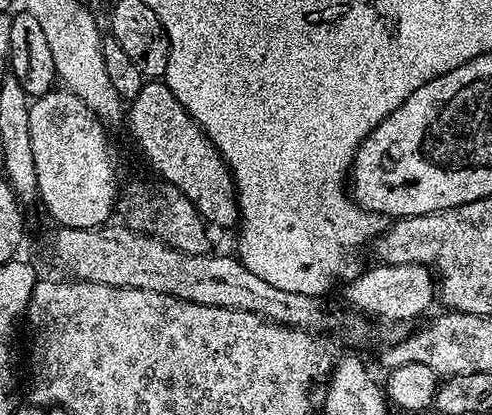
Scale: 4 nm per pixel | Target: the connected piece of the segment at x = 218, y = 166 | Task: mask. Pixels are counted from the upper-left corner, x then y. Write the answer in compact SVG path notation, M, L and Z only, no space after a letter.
M149 79L142 84L139 95L128 106L127 125L128 121L138 151L145 156L146 163L161 176L160 180L164 184L171 185L184 193L186 199L192 201L194 208L206 222L214 221L217 225L236 226L238 224L237 188L233 185L233 174L221 157L221 152L213 146L211 139L207 139L199 123L195 123L193 116L183 107L183 103L175 99L175 95L164 80Z

